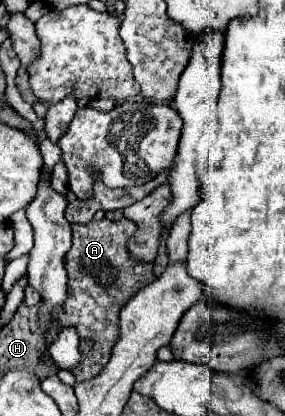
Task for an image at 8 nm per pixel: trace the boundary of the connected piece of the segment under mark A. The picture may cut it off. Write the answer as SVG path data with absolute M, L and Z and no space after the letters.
M131 219L121 221L91 221L85 225L73 225L73 247L67 255L67 273L69 273L69 299L63 309L57 313L59 327L51 331L47 341L55 341L57 333L65 325L73 325L79 331L81 339L93 339L95 351L85 355L83 361L73 369L77 381L89 381L95 377L111 359L111 349L119 337L119 313L123 305L143 287L155 281L153 265L147 273L135 273L137 261L131 257L127 243L137 233L137 223Z

